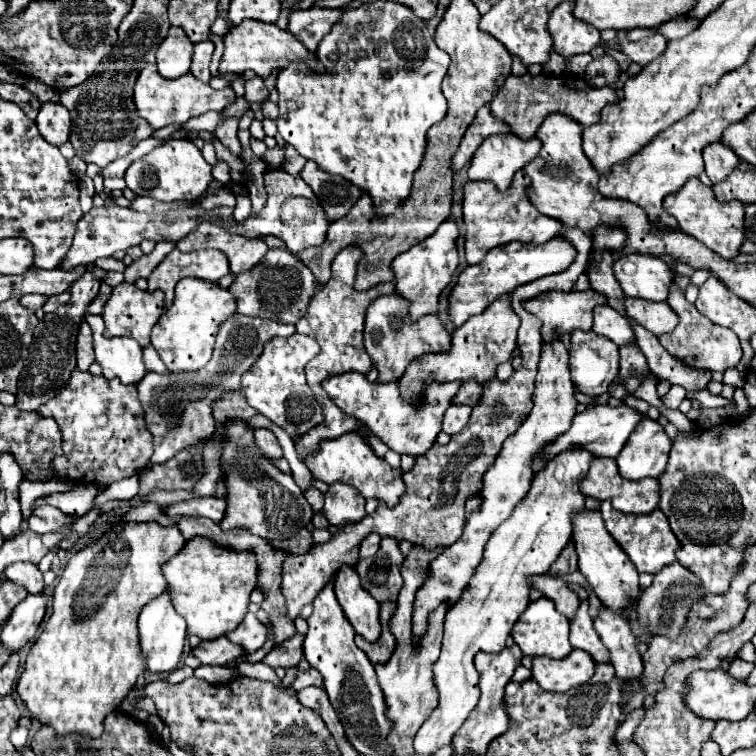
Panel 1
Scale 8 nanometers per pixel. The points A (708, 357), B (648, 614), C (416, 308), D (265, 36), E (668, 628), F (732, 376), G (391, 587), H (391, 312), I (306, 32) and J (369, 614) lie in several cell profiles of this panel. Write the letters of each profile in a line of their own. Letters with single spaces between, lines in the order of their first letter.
A
B E
C
D
F
G
H
I
J

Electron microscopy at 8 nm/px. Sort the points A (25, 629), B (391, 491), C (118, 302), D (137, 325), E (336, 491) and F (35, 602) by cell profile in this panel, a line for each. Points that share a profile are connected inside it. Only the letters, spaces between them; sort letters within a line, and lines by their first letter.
A F
B
C D
E

